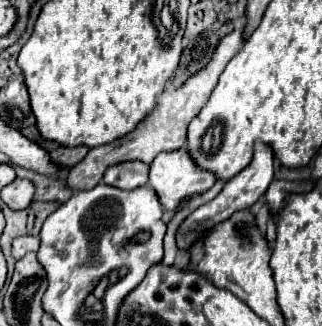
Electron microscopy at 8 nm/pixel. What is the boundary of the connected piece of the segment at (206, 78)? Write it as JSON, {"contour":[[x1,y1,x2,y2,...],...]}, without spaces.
{"contour":[[234,30,232,34,224,36,214,52,214,58,210,60,210,64,200,70,198,74,194,74,192,78,186,80,186,84,182,88,170,88,166,90,160,100,158,100,158,108,150,114,150,118,146,118,134,132,130,132,126,138,116,140,112,144,106,146,98,146,92,148,86,158,82,162,78,162,76,166,72,166,68,170,68,178,66,178,66,186,72,192,80,192,80,190,88,190,100,184,106,168,114,166,114,164,122,164,122,162,130,162,130,160,140,160,144,164,150,164,154,160,156,154,160,152,172,152,178,150,186,144,186,126,190,124,190,120,198,114,198,110,208,102,218,76,222,74,222,70,226,68,226,64,230,62,230,58,242,48,244,40,242,40,242,30]]}

